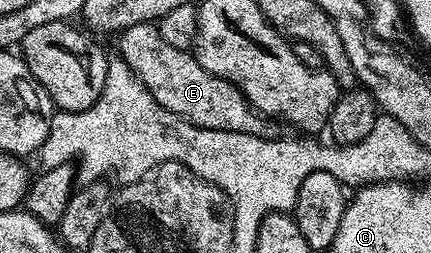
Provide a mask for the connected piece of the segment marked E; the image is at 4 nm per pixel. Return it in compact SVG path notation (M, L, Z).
M143 22L142 24L134 24L134 28L126 28L119 35L120 50L119 57L124 59L127 66L140 77L140 82L150 92L150 96L154 96L154 100L158 100L158 104L162 104L162 108L166 108L170 112L174 112L178 117L183 118L185 122L193 127L201 126L207 130L225 130L226 132L242 132L250 136L258 136L259 138L284 138L286 126L283 121L275 118L269 118L254 109L246 100L246 96L232 82L227 82L225 78L214 76L202 68L202 64L198 64L195 53L188 50L179 50L173 45L168 44L163 39L161 27L151 22Z

